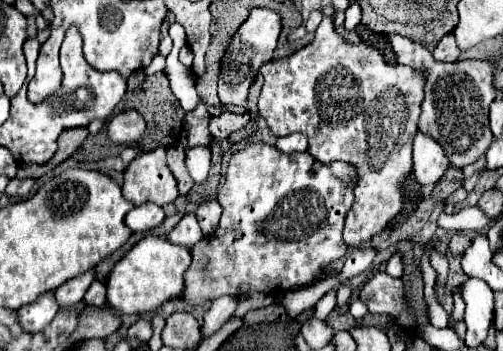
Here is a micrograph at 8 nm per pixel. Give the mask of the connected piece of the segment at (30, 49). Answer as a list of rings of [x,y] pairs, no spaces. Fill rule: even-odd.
[[[28,39],[24,43],[24,55],[26,55],[26,63],[28,63],[28,73],[32,71],[32,55],[38,55],[38,49],[40,49],[40,43],[34,39]]]

